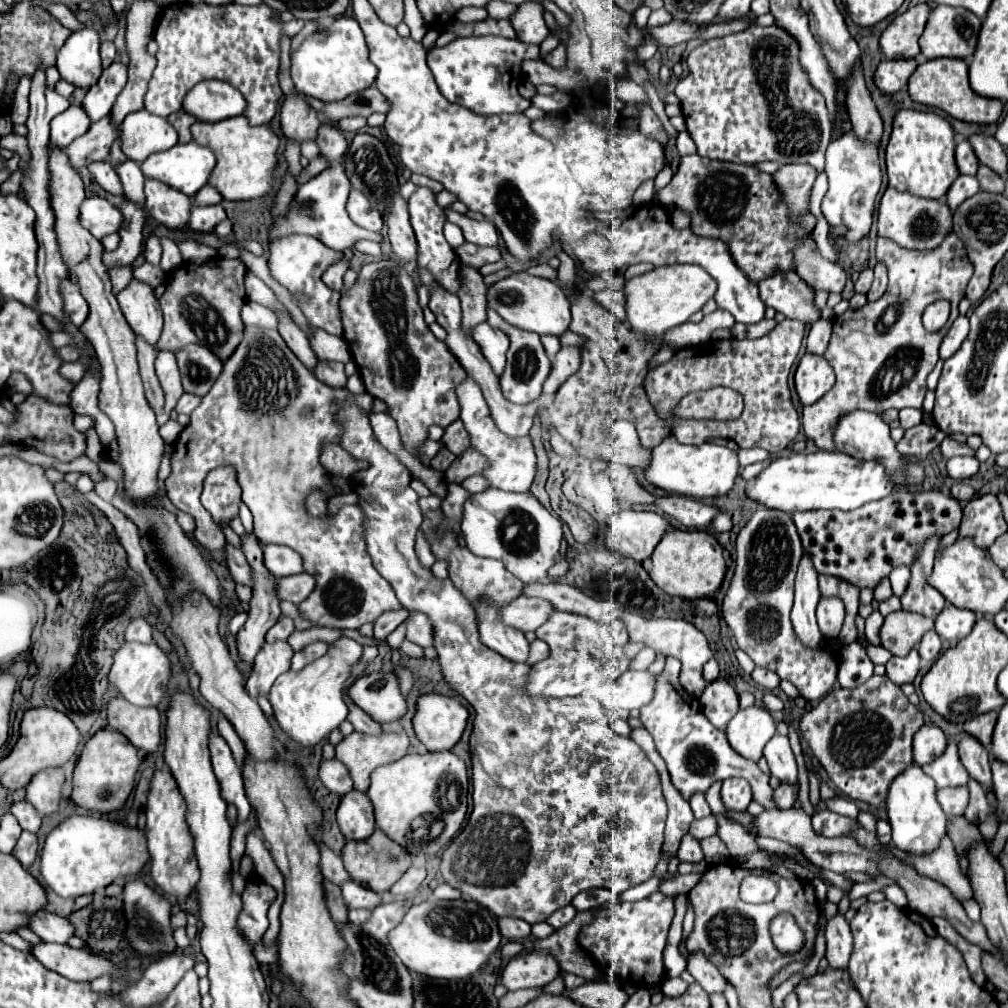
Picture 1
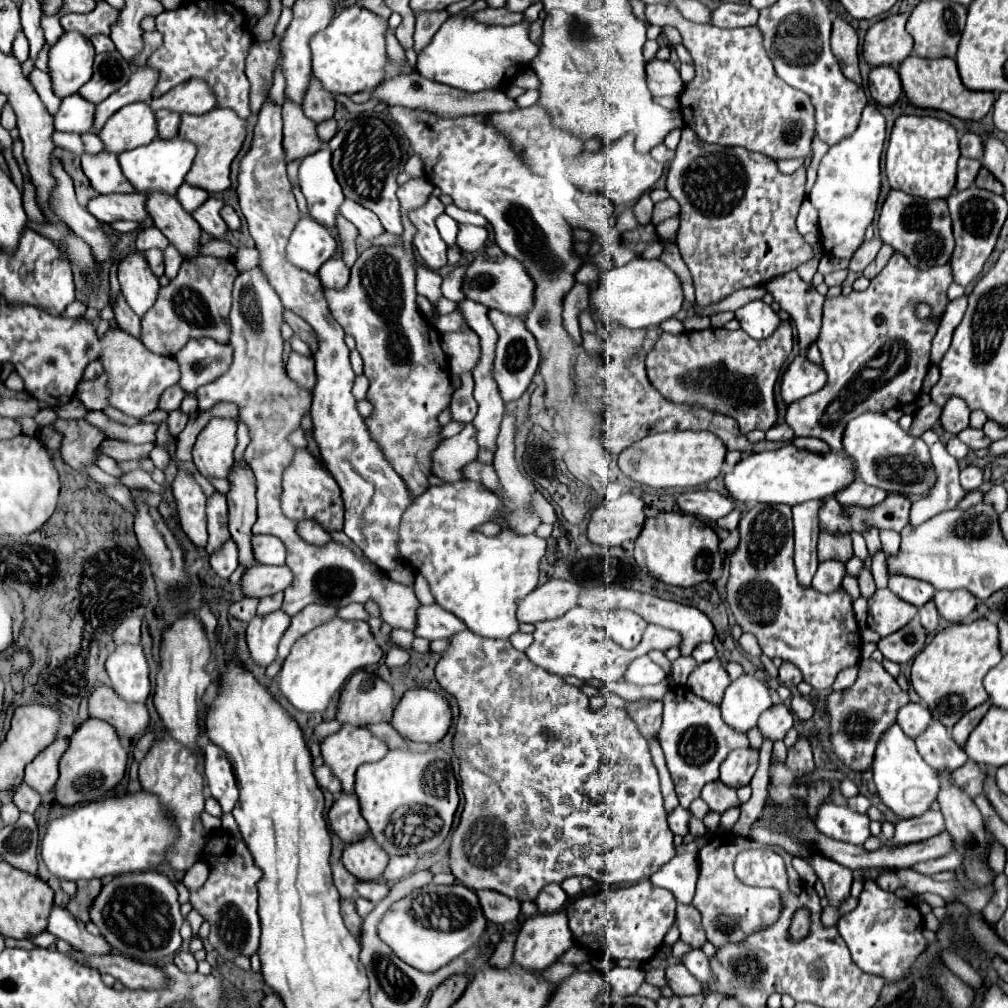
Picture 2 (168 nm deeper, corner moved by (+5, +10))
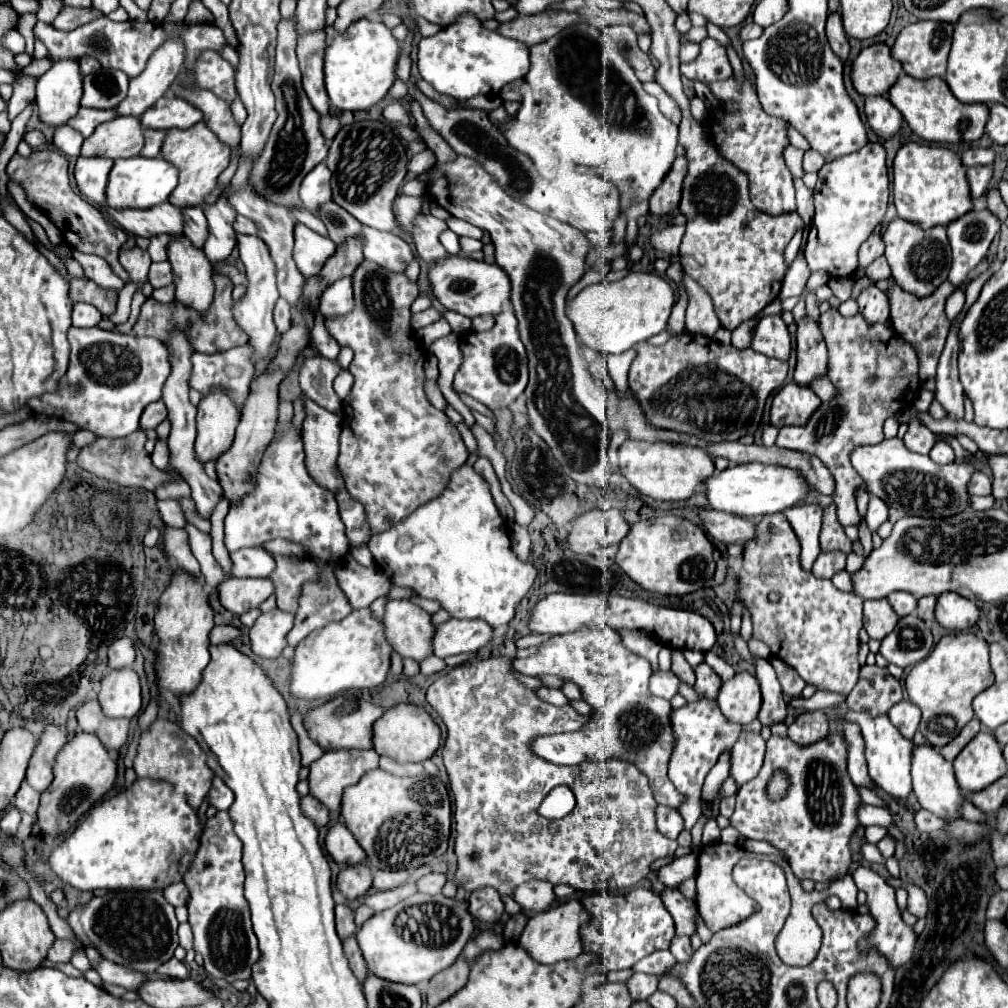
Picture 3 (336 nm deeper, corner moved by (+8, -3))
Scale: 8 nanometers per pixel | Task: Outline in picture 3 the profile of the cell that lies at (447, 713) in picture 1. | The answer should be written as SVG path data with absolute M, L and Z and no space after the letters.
M400 703L388 709L374 723L374 749L378 755L388 755L398 763L418 763L430 759L440 747L440 727L428 715L426 709L410 703Z

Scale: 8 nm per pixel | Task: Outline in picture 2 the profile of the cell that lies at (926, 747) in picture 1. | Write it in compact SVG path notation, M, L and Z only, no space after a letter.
M909 702L897 712L897 724L911 738L917 738L919 732L923 732L925 726L929 726L929 722L931 722L931 716L923 702Z

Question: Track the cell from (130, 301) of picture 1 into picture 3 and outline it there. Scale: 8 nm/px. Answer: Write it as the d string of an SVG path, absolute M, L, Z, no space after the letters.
M134 247L134 249L120 253L120 263L128 271L130 283L134 283L138 289L142 289L148 283L148 269L152 261L144 249Z

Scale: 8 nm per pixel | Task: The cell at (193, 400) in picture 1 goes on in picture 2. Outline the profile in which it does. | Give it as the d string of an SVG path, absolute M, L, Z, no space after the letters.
M175 384L175 386L169 386L169 388L161 394L161 398L159 398L159 408L165 410L165 412L177 410L179 404L181 404L181 400L183 400L183 396L185 396L185 392L183 392L177 384Z

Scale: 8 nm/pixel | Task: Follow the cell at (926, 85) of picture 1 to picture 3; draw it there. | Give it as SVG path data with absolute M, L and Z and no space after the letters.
M910 75L900 77L892 89L888 91L888 99L892 105L904 115L910 129L926 139L926 141L938 141L938 143L970 143L982 137L986 121L990 117L990 109L984 103L960 103L944 79L932 77L932 79L914 79Z

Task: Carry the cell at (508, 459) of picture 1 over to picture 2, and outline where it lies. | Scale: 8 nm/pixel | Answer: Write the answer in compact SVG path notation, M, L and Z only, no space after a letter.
M471 328L443 334L441 348L447 356L451 372L457 376L461 376L465 370L473 370L473 364L479 360L479 336Z

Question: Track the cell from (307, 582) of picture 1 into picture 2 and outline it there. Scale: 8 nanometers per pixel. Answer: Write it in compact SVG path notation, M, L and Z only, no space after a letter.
M253 564L245 570L241 578L241 592L243 596L251 598L263 598L271 596L275 592L285 590L293 580L293 574L287 566L265 566L265 564Z

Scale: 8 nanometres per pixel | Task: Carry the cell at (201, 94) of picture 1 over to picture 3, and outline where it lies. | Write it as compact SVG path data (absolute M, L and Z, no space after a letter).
M164 95L160 97L144 115L142 115L142 125L150 127L150 129L186 129L192 127L196 123L200 123L202 111L186 101L182 101L180 97L174 95Z

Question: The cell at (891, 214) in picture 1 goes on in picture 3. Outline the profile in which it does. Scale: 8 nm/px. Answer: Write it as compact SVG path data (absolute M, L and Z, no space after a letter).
M894 217L888 223L882 241L886 245L886 259L892 269L892 277L904 291L924 297L946 281L950 271L950 245L946 227L936 225L930 229L922 229L920 225L914 225L914 221L902 221L900 217Z

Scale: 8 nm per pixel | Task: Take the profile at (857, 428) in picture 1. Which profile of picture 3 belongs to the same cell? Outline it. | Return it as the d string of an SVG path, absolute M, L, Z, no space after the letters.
M892 437L880 441L878 445L854 449L854 453L850 453L850 463L868 485L870 495L880 497L888 507L894 507L908 515L942 519L968 509L970 495L966 493L966 485L970 481L970 475L976 471L970 461L938 465L928 455L908 451L902 439Z

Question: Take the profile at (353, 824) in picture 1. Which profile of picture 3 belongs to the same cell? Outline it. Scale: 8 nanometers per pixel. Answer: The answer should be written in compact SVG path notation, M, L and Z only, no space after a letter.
M342 821L334 823L326 835L326 851L338 865L356 865L366 859L364 849L358 845L354 835L346 829Z

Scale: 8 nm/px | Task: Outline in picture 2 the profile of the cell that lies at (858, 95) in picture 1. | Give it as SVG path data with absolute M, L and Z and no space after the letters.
M835 18L833 22L831 50L837 56L843 74L859 84L861 74L859 74L859 54L857 54L857 32L843 18Z

